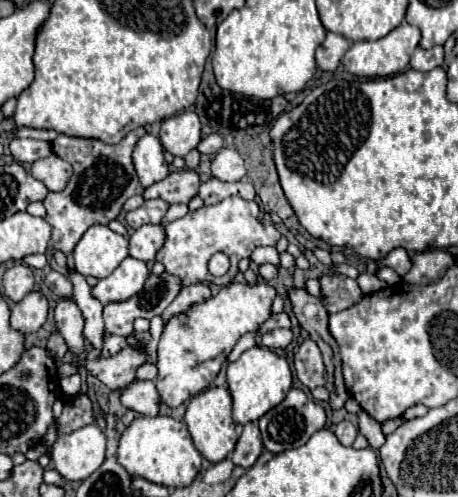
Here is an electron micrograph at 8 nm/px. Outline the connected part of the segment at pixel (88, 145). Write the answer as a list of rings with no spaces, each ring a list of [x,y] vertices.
[[[136,128],[128,132],[118,144],[106,144],[96,138],[78,138],[78,136],[58,134],[58,138],[52,142],[52,148],[62,160],[72,164],[74,174],[64,190],[50,192],[44,198],[46,222],[52,226],[50,246],[54,250],[64,252],[66,256],[72,254],[74,246],[78,244],[78,240],[90,226],[108,224],[120,214],[122,204],[130,196],[144,192],[144,188],[140,186],[136,178],[132,158],[130,158],[132,148],[144,134],[146,134],[144,128]]]

